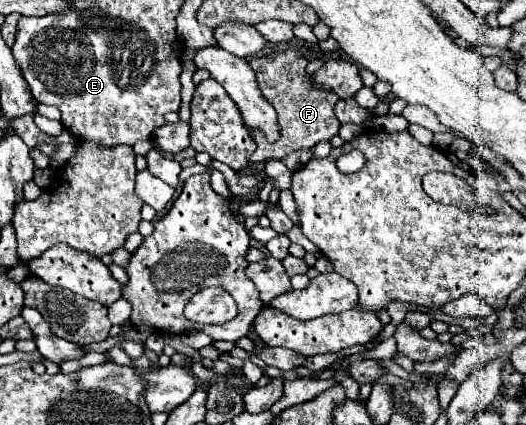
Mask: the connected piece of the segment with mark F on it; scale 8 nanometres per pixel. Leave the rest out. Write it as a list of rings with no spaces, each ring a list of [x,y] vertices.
[[[289,48],[285,52],[277,52],[271,56],[251,58],[249,64],[257,76],[257,84],[261,88],[265,100],[269,100],[269,104],[275,108],[277,122],[281,128],[279,140],[267,142],[265,136],[261,136],[261,132],[257,132],[257,128],[247,126],[247,130],[251,132],[251,138],[257,142],[257,150],[251,156],[251,162],[283,160],[291,152],[307,150],[307,148],[315,146],[317,142],[331,140],[339,132],[341,122],[335,116],[335,104],[339,102],[339,96],[329,92],[329,88],[317,88],[315,84],[311,84],[313,74],[307,74],[307,70],[305,70],[307,58],[299,50]]]

